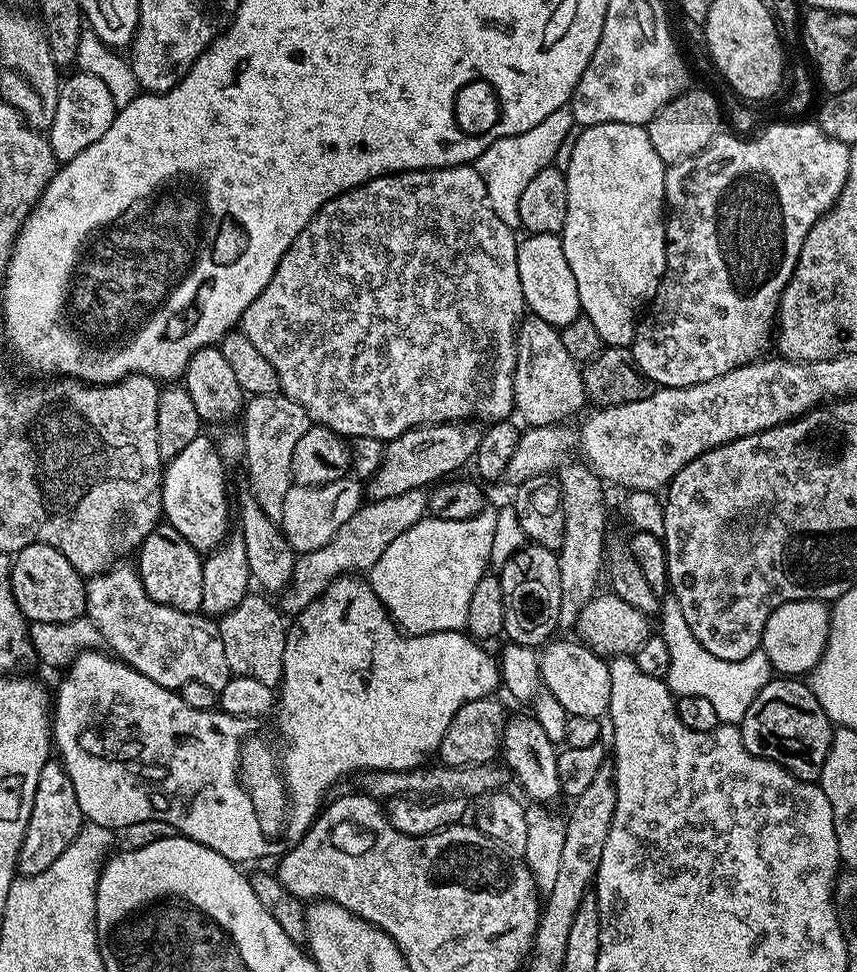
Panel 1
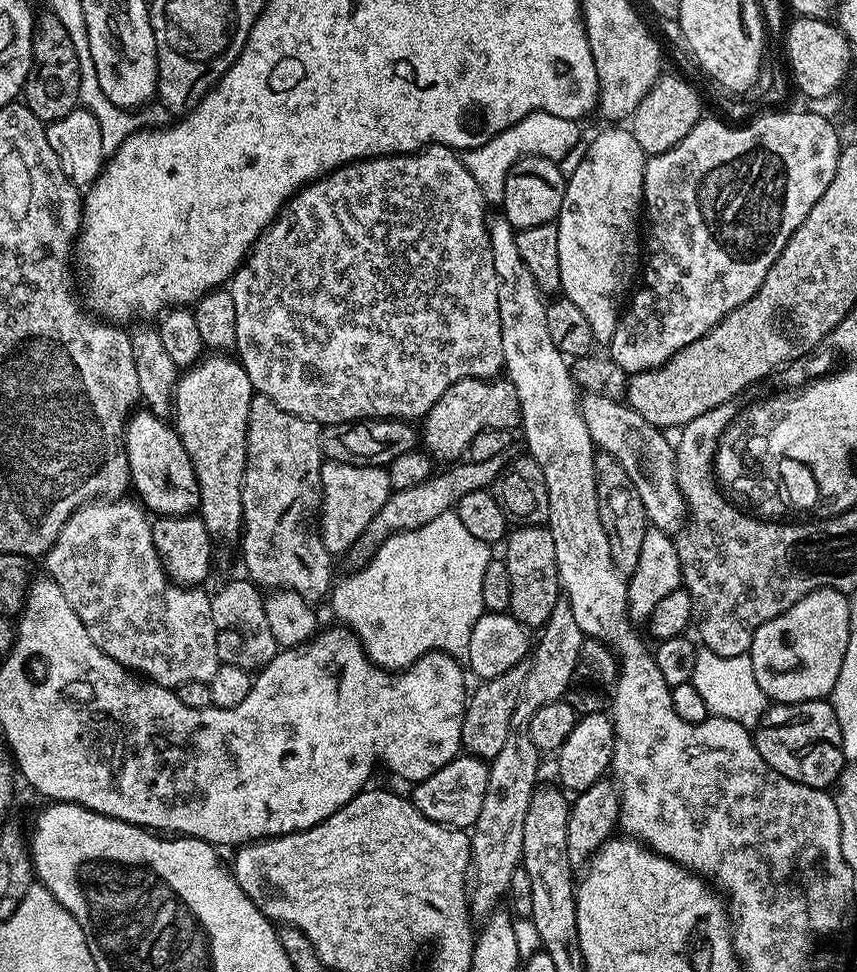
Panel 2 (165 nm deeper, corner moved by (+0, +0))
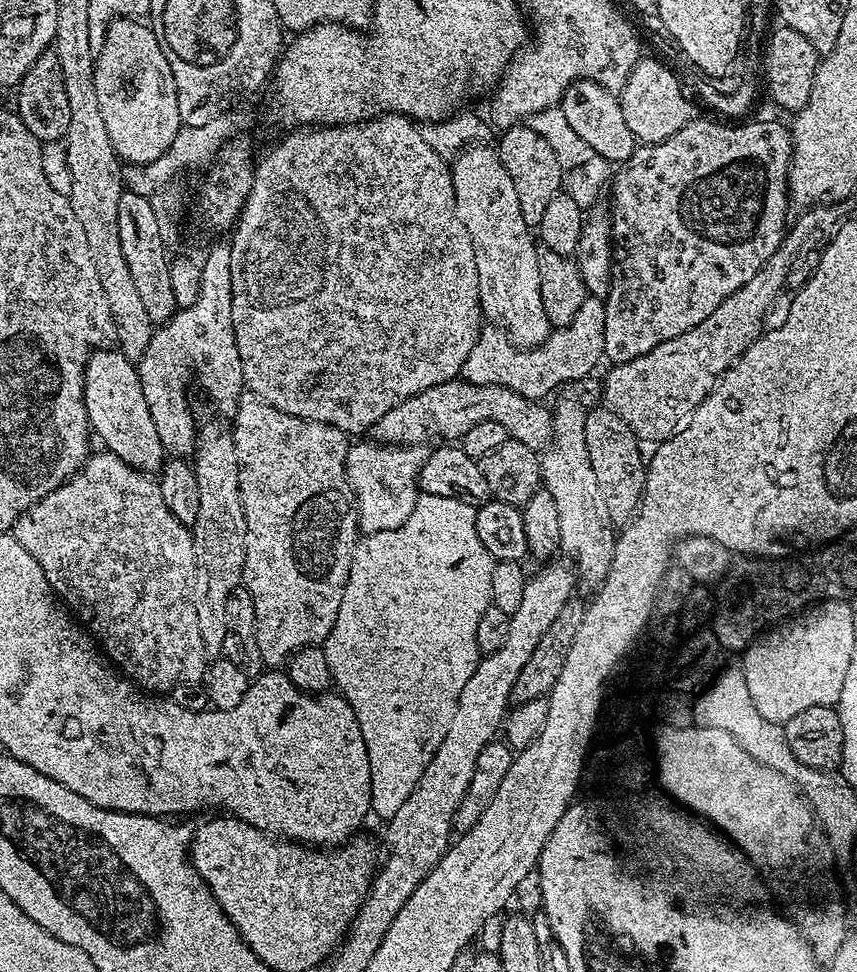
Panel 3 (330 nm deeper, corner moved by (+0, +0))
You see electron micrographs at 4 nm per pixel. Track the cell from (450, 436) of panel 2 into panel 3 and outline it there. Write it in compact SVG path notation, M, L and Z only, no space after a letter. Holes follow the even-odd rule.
M588 295L570 323L552 328L546 339L534 348L521 348L508 337L503 327L481 327L478 342L474 342L466 362L462 362L459 379L471 384L497 384L514 390L531 400L543 401L552 391L571 380L593 375L600 360L605 359L604 335L606 310L601 297Z

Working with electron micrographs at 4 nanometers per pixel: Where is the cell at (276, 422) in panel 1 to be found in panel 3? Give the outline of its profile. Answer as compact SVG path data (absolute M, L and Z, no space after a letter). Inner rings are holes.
M247 390L241 392L240 399L236 401L234 419L236 421L230 424L230 431L234 442L234 454L238 454L238 486L248 531L242 587L246 589L254 602L254 622L256 623L256 641L258 642L260 663L265 669L280 670L287 665L288 659L300 649L323 645L334 626L334 618L338 618L338 606L342 606L342 590L346 590L346 578L350 578L352 555L358 539L356 500L352 497L352 487L346 474L346 454L350 440L340 428L313 420L303 420L294 414L286 414L282 410L270 406L270 402L266 402L258 393Z

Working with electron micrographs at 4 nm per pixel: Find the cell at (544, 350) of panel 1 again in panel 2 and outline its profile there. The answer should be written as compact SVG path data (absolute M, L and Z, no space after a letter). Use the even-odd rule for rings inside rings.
M590 392L581 395L580 413L586 422L586 430L590 430L593 445L599 451L618 458L618 462L622 462L622 470L630 474L630 482L634 482L642 498L649 525L669 534L679 533L686 523L686 505L676 481L673 441L668 441L661 429L646 422L646 418L629 408L627 403L602 398L602 394Z

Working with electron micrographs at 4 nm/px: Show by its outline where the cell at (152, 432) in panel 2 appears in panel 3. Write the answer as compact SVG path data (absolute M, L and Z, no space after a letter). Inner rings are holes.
M97 350L88 357L84 366L84 405L88 411L91 431L101 440L103 447L114 453L131 468L149 474L159 473L166 459L158 430L150 418L150 408L142 394L140 376L136 364L119 350Z

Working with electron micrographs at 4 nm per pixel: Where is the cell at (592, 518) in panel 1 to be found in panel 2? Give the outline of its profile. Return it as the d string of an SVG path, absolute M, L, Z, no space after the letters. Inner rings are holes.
M561 596L539 633L538 646L533 647L526 682L519 695L510 722L506 743L489 763L485 801L471 829L472 866L469 869L468 907L473 919L484 920L497 909L498 900L509 893L514 872L522 858L525 818L530 798L537 787L538 768L542 754L534 746L530 734L530 721L550 702L563 699L570 680L575 677L578 654L586 639L571 613L569 600Z

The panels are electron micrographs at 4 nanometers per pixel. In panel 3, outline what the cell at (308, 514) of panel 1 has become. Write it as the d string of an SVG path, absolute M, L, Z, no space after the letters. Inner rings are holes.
M349 443L346 454L346 474L356 500L356 522L364 534L394 530L414 510L426 452L419 444L367 443Z

